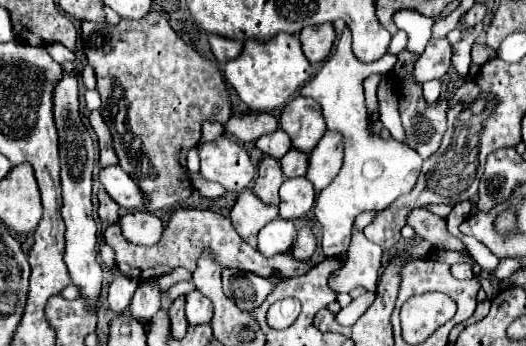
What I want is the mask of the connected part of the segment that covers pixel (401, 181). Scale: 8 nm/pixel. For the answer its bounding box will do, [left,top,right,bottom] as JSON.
[302,26,422,258]

